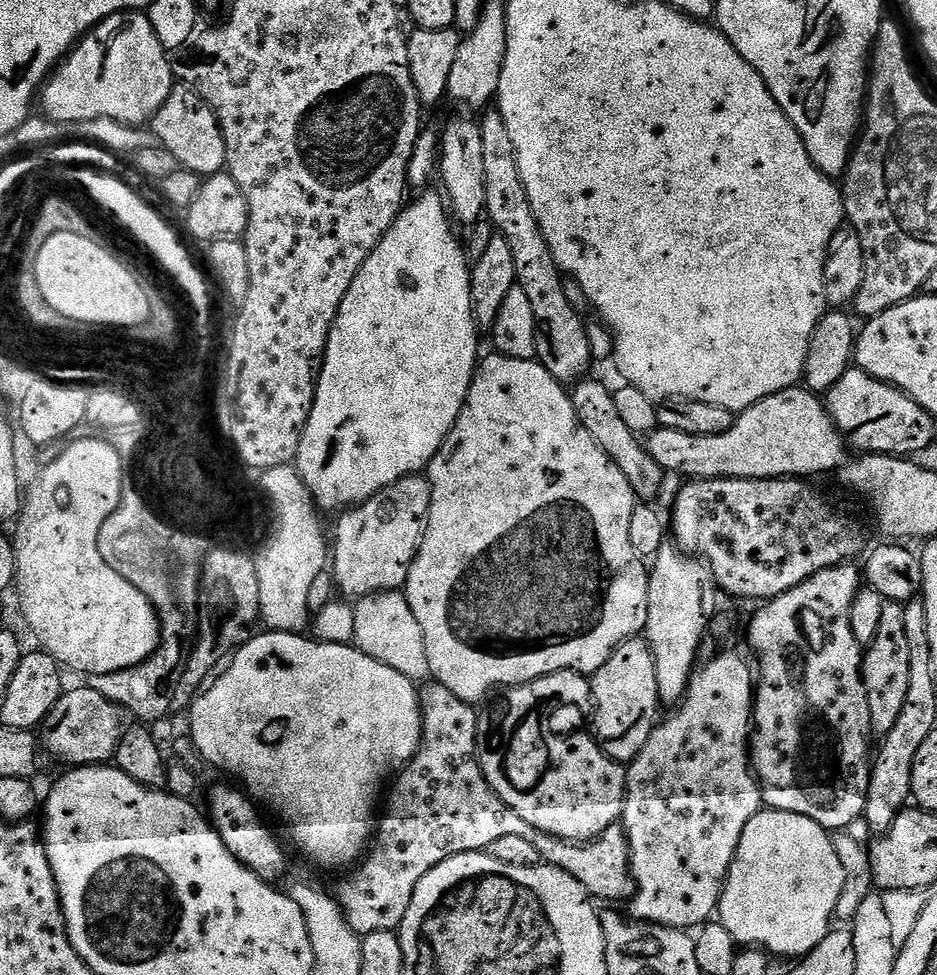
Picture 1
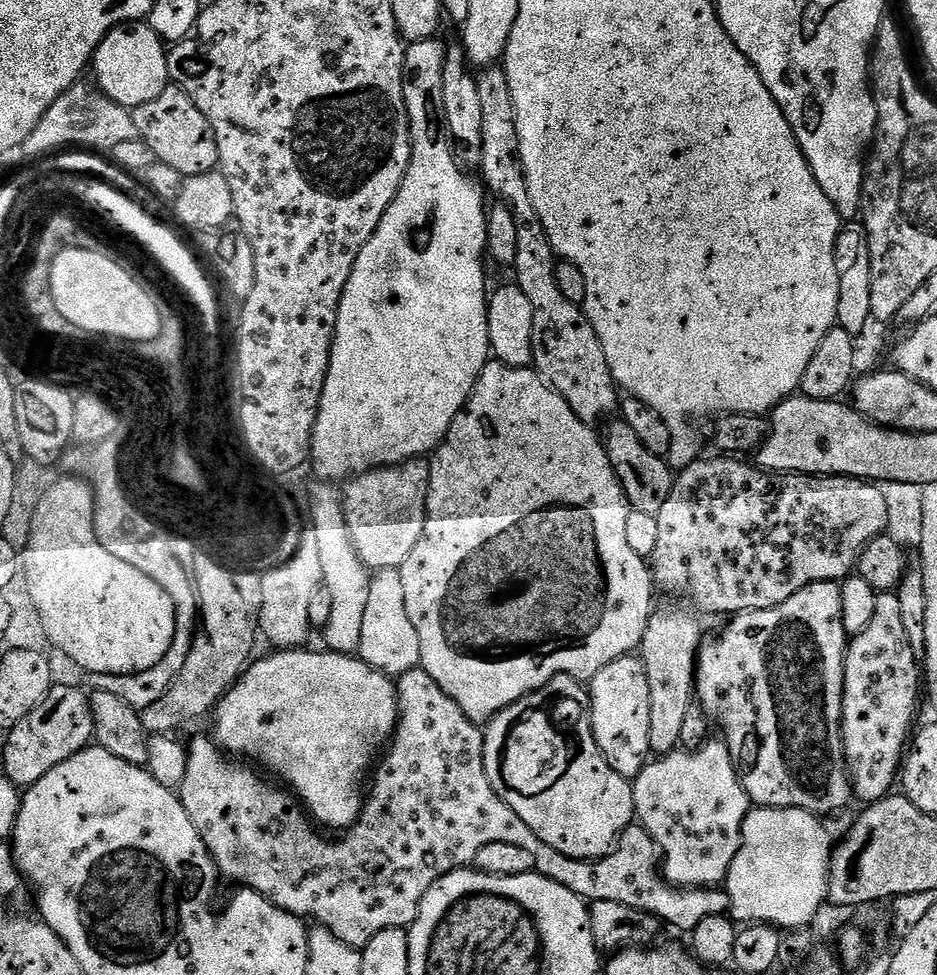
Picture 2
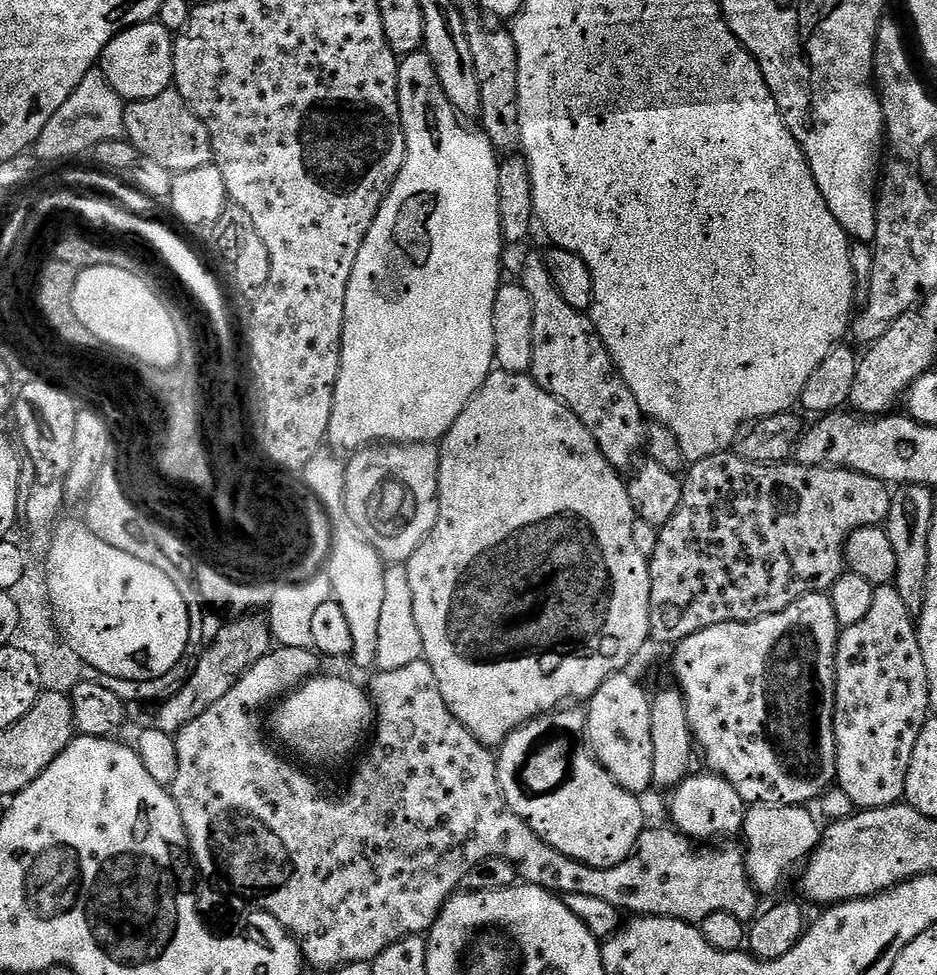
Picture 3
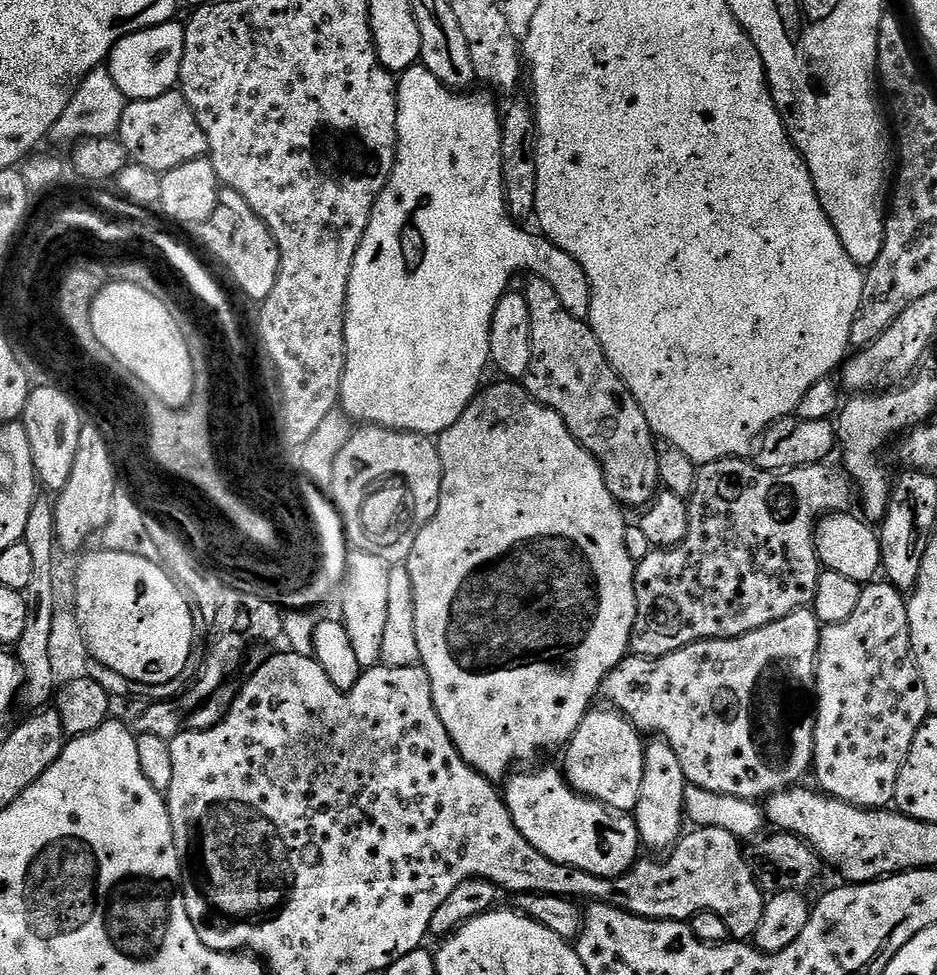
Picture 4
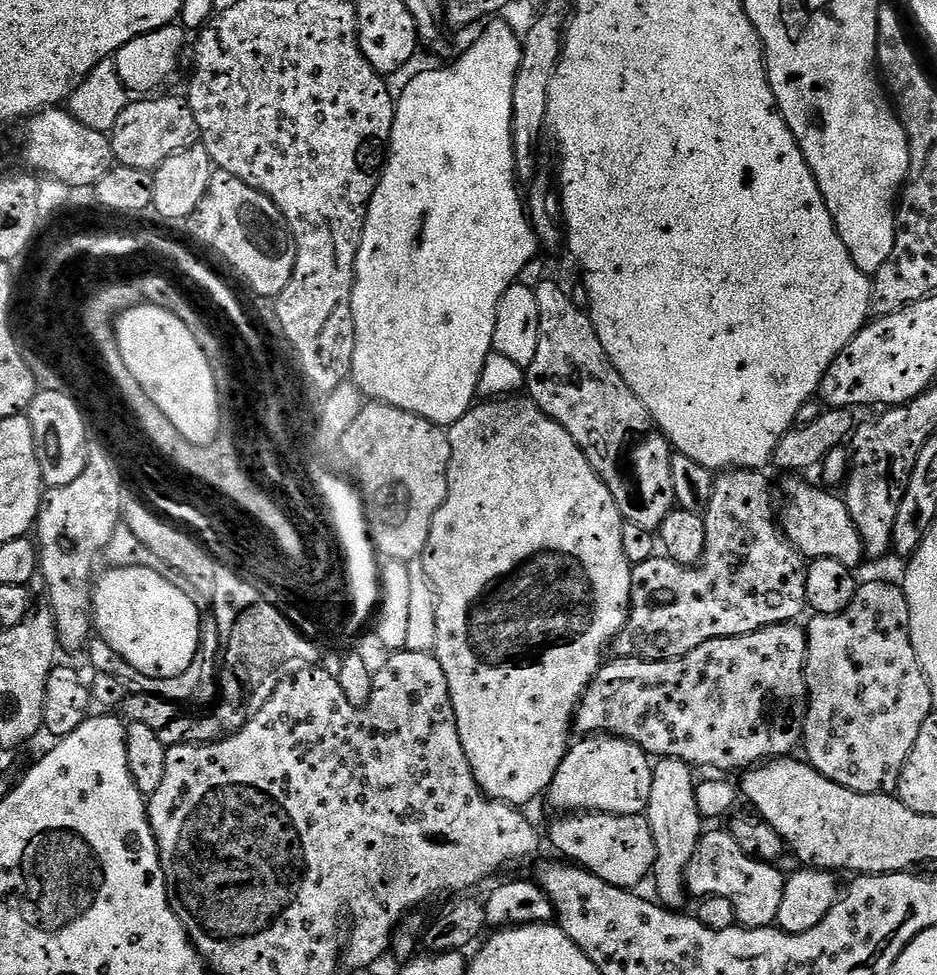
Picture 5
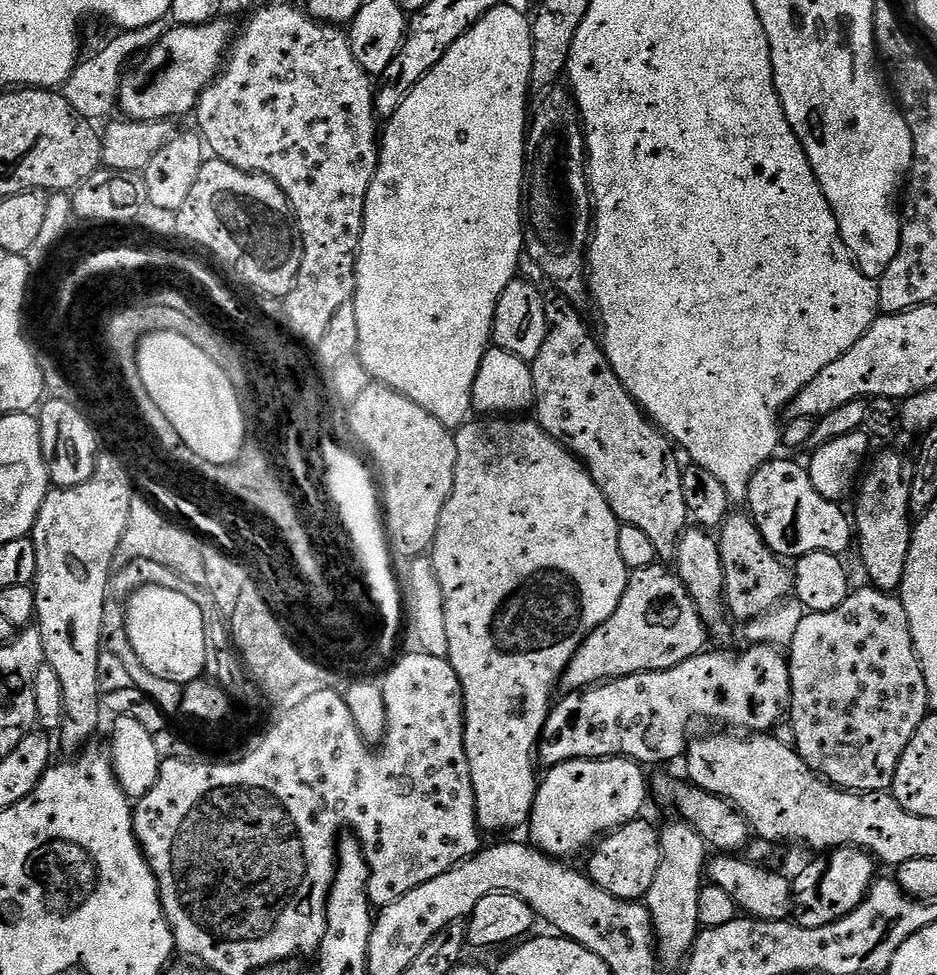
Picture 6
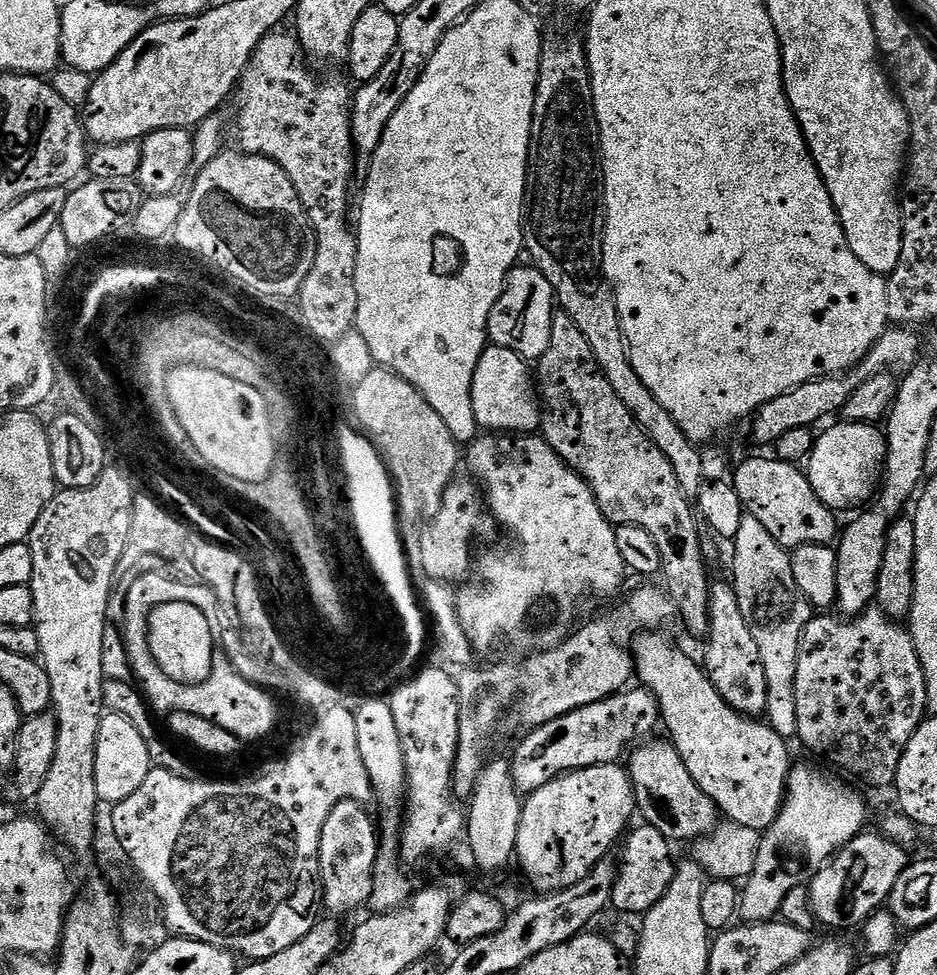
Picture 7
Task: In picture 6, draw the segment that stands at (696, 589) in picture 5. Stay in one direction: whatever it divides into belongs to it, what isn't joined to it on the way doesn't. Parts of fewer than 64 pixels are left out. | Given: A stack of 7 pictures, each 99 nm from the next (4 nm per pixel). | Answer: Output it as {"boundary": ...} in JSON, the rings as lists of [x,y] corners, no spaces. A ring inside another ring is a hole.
{"boundary":[[[729,515],[728,519],[724,521],[723,528],[719,529],[718,539],[722,554],[722,570],[724,571],[724,598],[728,605],[728,611],[733,621],[747,622],[756,616],[766,614],[772,608],[783,605],[793,595],[794,572],[789,565],[788,568],[784,565],[787,563],[781,557],[770,550],[770,546],[766,546],[760,528],[752,520],[751,515],[743,515]],[[657,562],[629,575],[618,610],[582,642],[566,666],[562,684],[568,692],[579,692],[630,674],[670,670],[705,651],[708,640],[710,633],[686,586],[671,567]]]}

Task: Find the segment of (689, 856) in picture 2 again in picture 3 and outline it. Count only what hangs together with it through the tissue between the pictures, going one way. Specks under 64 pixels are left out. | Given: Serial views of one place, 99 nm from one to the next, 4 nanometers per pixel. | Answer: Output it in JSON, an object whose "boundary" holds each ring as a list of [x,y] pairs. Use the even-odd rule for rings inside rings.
{"boundary":[[[689,774],[687,778],[671,789],[672,820],[671,827],[681,832],[693,842],[720,842],[723,836],[732,836],[744,826],[746,805],[744,799],[721,776],[707,774],[696,776]]]}

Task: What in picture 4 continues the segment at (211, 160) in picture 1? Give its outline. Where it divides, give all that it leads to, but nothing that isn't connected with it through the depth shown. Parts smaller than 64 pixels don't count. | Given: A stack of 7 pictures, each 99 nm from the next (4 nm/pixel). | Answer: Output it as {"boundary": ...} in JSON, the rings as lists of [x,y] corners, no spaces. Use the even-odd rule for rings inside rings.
{"boundary":[[[179,90],[167,92],[158,98],[128,100],[122,110],[118,139],[127,150],[131,163],[141,164],[146,166],[146,170],[161,174],[174,170],[174,166],[208,156],[206,130],[202,130],[190,102],[186,102],[183,92]]]}

